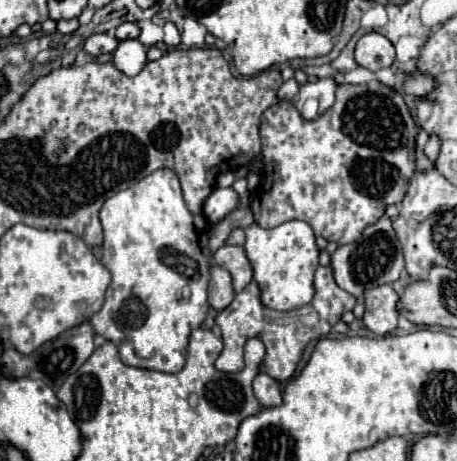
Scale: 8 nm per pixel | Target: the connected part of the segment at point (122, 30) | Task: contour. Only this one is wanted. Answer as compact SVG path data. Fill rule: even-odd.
M125 22L125 24L121 24L117 30L115 30L115 38L119 40L119 42L123 42L123 40L131 40L131 38L137 38L139 36L139 26L137 24L133 24L133 22Z

